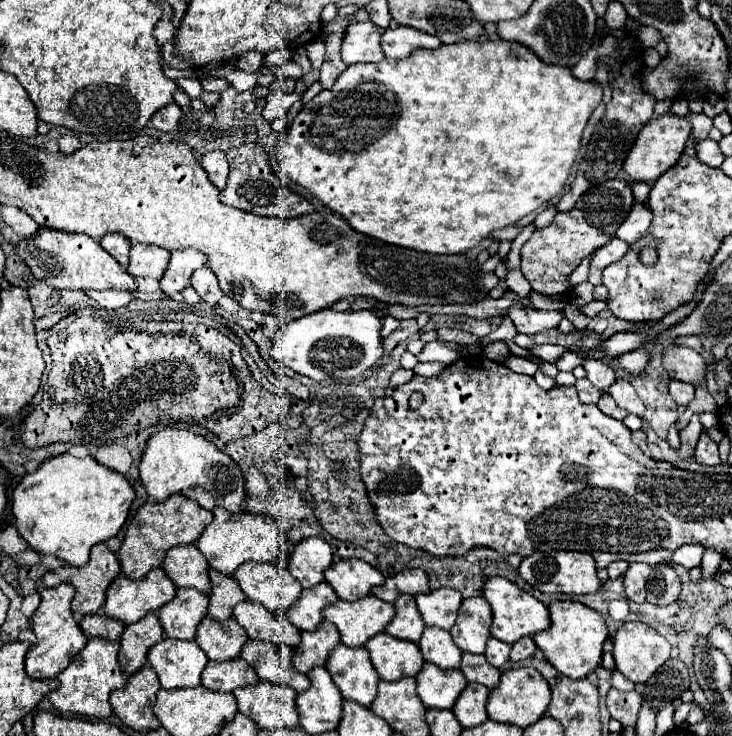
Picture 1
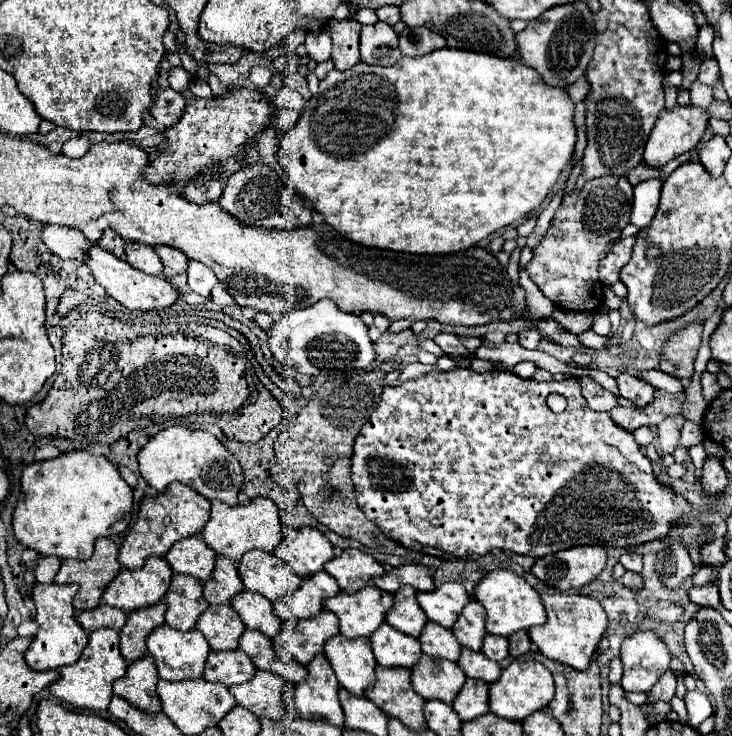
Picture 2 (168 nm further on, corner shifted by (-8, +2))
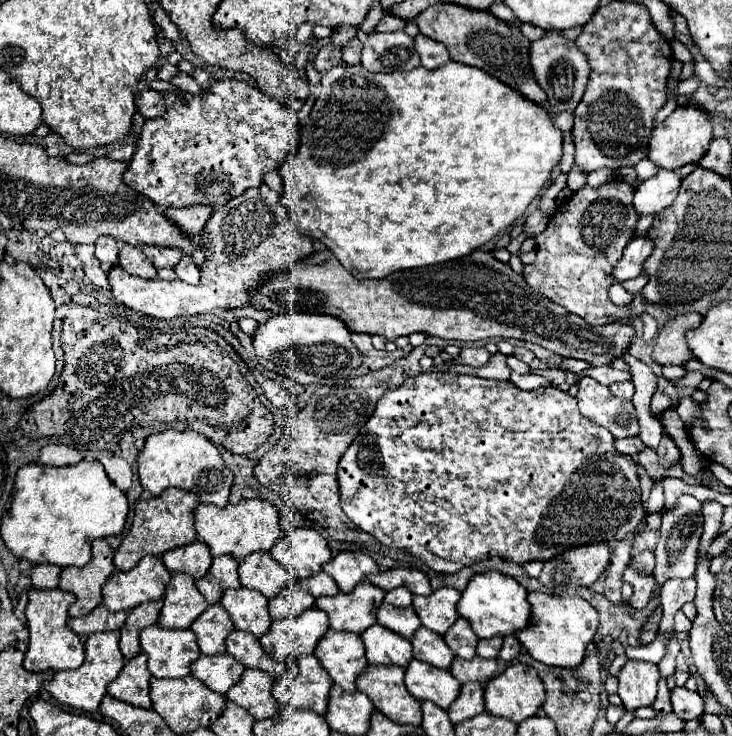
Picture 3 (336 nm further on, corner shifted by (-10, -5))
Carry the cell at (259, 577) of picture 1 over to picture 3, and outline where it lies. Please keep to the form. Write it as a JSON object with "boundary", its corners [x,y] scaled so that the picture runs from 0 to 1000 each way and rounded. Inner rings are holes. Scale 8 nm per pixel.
{"boundary":[[[343,751],[327,765],[327,787],[337,800],[359,806],[365,814],[378,808],[400,789],[400,781],[378,765],[370,751]]]}

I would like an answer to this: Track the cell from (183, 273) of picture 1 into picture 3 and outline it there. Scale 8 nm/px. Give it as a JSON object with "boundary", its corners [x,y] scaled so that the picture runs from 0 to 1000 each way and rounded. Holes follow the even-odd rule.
{"boundary":[[[195,336],[195,344],[206,352],[206,357],[214,365],[236,365],[239,357],[245,357],[245,352],[250,349],[247,341],[239,338],[220,338],[220,336]]]}

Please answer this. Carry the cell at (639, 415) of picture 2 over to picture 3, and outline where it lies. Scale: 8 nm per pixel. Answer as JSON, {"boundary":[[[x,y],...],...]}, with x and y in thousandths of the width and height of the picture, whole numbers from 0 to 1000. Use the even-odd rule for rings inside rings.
{"boundary":[[[851,594],[851,596],[840,596],[840,607],[846,615],[857,615],[857,618],[870,618],[873,613],[878,613],[878,599],[873,594]]]}

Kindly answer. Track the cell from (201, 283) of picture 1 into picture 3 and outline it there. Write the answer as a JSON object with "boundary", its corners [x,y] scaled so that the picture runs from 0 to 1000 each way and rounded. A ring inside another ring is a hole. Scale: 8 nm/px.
{"boundary":[[[247,349],[247,355],[239,360],[236,365],[242,371],[242,376],[258,387],[272,387],[275,385],[275,365],[264,357],[261,349]]]}

